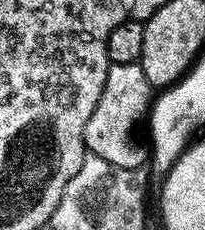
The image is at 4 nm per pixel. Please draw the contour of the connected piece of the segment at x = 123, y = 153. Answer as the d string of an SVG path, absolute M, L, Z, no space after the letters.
M139 61L132 64L111 65L100 96L84 128L87 151L108 160L108 164L116 168L136 170L145 167L148 162L148 150L147 147L146 150L142 147L141 140L134 135L134 125L142 113L142 117L147 113L151 102L152 87L144 76L144 68Z

